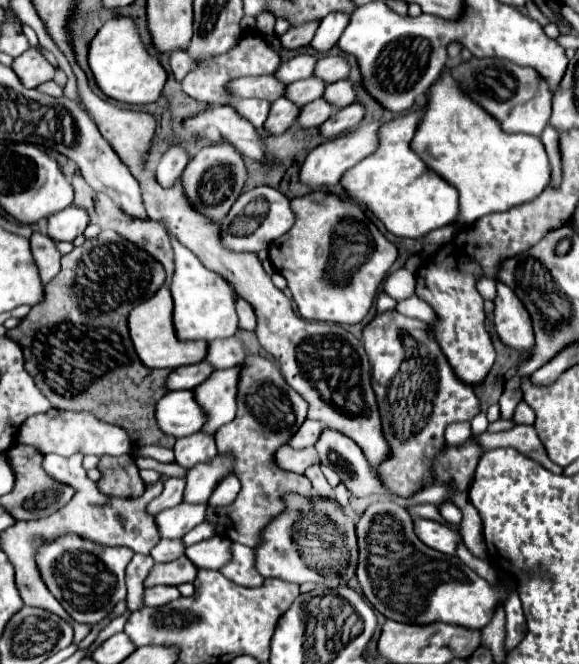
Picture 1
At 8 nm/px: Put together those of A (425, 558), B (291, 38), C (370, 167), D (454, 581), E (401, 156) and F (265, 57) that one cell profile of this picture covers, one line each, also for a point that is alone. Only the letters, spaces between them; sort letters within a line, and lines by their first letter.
A D
B
C E
F

